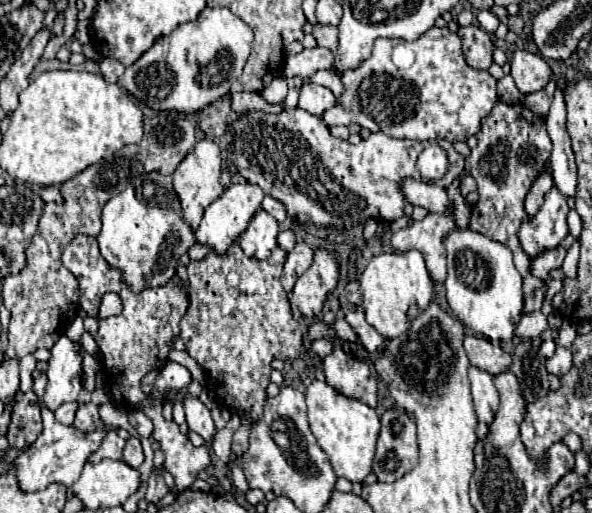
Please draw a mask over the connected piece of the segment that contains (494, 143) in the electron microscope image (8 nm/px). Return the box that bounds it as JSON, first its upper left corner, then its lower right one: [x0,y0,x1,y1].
[470,103,550,277]

